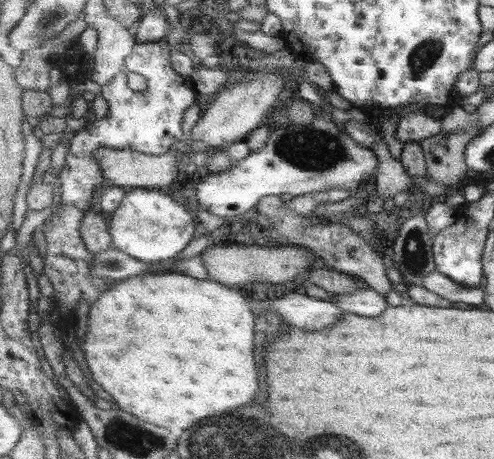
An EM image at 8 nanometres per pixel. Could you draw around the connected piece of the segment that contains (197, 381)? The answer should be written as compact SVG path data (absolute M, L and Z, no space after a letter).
M154 272L131 276L126 280L117 280L110 285L110 290L100 293L100 296L91 304L90 328L84 342L86 362L92 372L91 377L96 380L101 388L106 391L124 412L129 412L138 418L151 422L156 426L168 428L176 432L184 432L190 426L194 426L198 420L232 412L234 408L240 408L244 404L250 404L256 400L256 392L260 388L258 380L258 366L254 356L254 318L255 313L251 306L249 295L241 288L231 289L212 279L198 279L183 273Z

